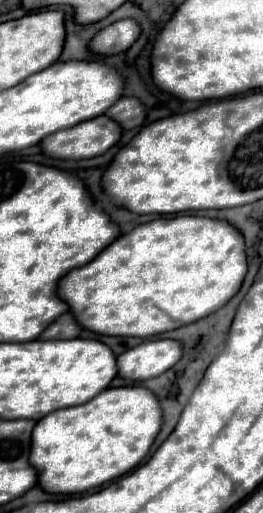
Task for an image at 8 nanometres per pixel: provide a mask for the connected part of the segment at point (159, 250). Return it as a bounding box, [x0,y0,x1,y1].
[60,216,246,338]

